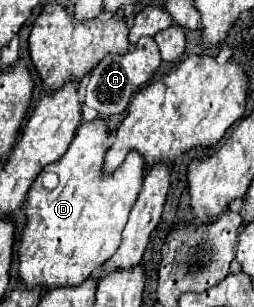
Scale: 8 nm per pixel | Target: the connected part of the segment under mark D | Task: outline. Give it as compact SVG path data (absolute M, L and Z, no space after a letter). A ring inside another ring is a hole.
M104 119L86 121L76 129L74 141L70 143L64 157L52 165L46 165L36 181L32 183L26 197L26 225L22 229L20 245L18 245L18 277L22 279L26 289L40 287L44 291L58 287L78 287L82 285L94 271L108 261L120 245L120 233L128 221L128 213L136 203L136 197L142 189L144 181L144 161L138 153L130 151L126 161L112 173L102 173L102 163L106 157L104 143L108 141L108 129Z

